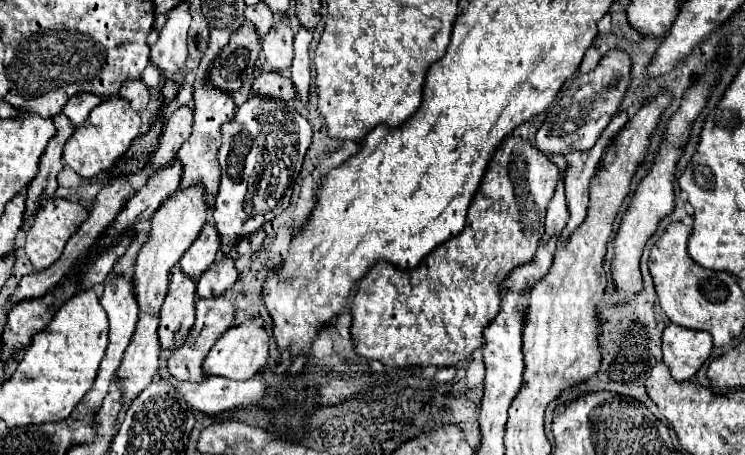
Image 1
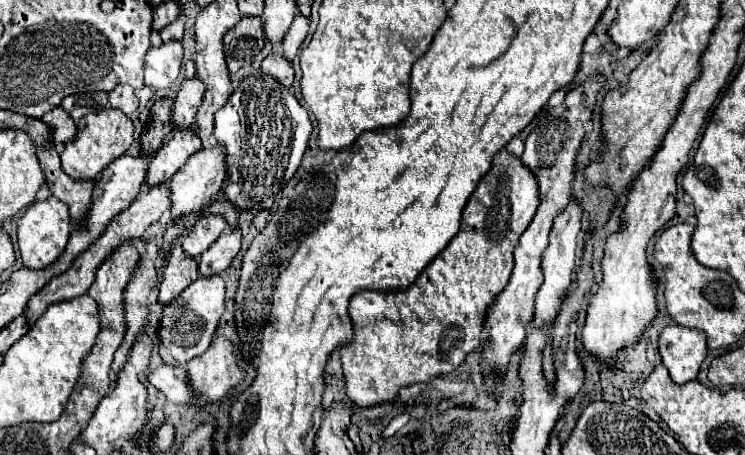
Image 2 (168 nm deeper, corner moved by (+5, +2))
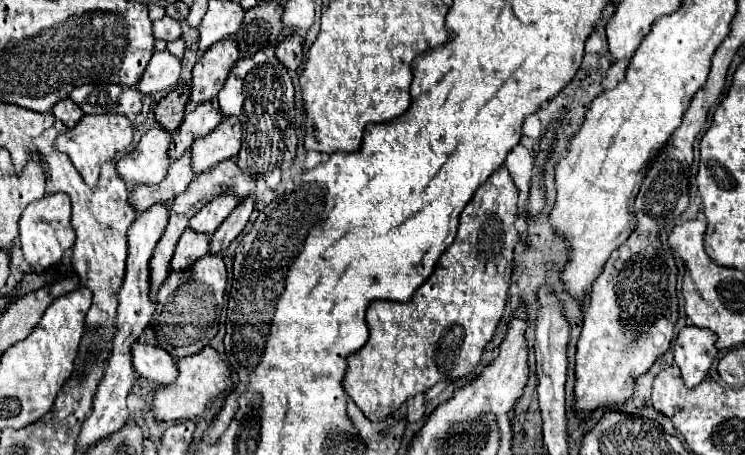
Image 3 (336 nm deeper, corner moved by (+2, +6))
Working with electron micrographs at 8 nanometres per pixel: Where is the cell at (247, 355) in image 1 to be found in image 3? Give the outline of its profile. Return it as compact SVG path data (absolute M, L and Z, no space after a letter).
M206 346L200 354L178 360L178 378L168 386L158 386L152 390L154 402L152 412L160 422L176 422L176 420L192 420L206 410L206 406L222 392L232 388L232 376L228 364L218 356L212 346Z

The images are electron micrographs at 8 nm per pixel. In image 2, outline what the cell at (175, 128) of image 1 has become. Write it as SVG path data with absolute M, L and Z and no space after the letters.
M197 78L183 80L181 90L177 92L177 98L173 102L173 130L187 130L195 122L195 112L203 100L203 84Z

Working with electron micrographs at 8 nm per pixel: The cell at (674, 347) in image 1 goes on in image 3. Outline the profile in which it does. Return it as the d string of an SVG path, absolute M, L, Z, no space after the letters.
M684 326L680 330L680 334L674 342L674 362L682 370L682 378L684 378L686 388L698 386L708 376L708 370L710 370L714 358L718 356L714 342L716 342L716 334L710 332L710 330L704 330L704 328L698 328L698 326Z

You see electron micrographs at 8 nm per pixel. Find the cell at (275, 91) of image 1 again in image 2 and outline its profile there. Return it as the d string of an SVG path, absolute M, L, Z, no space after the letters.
M269 54L263 64L261 64L261 70L269 76L273 76L279 84L283 84L285 88L289 88L293 84L293 68L291 64L279 56L279 54Z

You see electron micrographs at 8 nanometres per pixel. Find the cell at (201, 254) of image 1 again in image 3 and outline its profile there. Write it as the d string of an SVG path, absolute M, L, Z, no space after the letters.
M222 192L210 200L198 214L190 218L190 228L206 234L214 234L216 228L228 218L228 214L238 206L240 198L234 192Z

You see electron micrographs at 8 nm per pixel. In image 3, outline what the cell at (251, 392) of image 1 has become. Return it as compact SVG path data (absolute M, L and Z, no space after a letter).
M138 340L132 344L132 366L138 376L164 386L174 382L174 376L178 374L176 360L172 360L164 348L142 344Z

